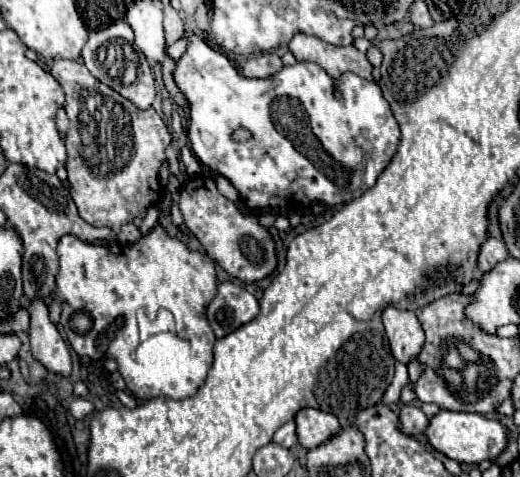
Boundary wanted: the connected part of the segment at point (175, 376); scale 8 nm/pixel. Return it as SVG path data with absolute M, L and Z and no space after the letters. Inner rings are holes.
M161 225L131 245L89 245L75 235L63 235L57 243L57 255L61 269L55 277L53 293L61 302L60 323L71 327L71 316L82 310L93 317L93 327L85 335L67 329L67 339L77 355L87 355L93 361L115 359L127 389L143 401L153 397L187 399L203 385L213 361L211 349L215 343L205 317L207 303L217 293L215 261L209 255L191 251L183 241L169 237ZM139 309L151 319L157 317L159 309L173 313L177 337L183 337L179 339L183 345L181 363L171 363L171 369L145 369L133 359L133 351L139 345L135 323Z

